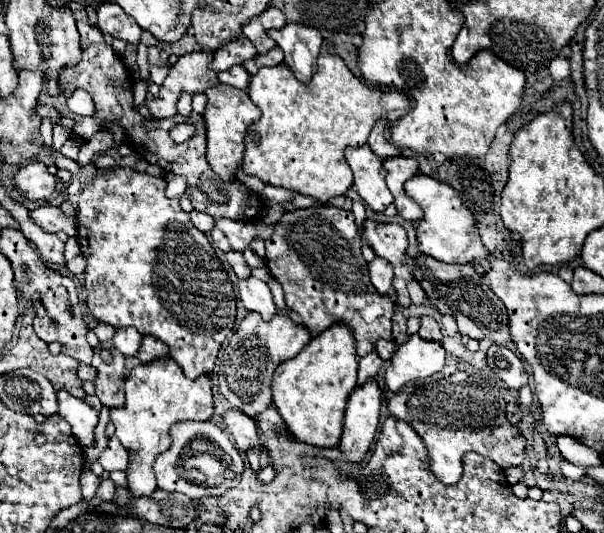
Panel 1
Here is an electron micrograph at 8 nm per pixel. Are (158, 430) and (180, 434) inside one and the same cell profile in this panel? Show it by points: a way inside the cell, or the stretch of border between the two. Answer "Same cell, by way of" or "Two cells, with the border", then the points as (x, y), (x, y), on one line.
Two cells, with the border (157, 488), (153, 466), (158, 455), (166, 451), (171, 445), (169, 430), (179, 422), (210, 420)

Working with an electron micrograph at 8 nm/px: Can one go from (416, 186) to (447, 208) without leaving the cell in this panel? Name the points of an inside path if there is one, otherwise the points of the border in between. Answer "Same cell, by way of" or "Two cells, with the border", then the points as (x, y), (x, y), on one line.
Same cell, by way of (432, 199)

